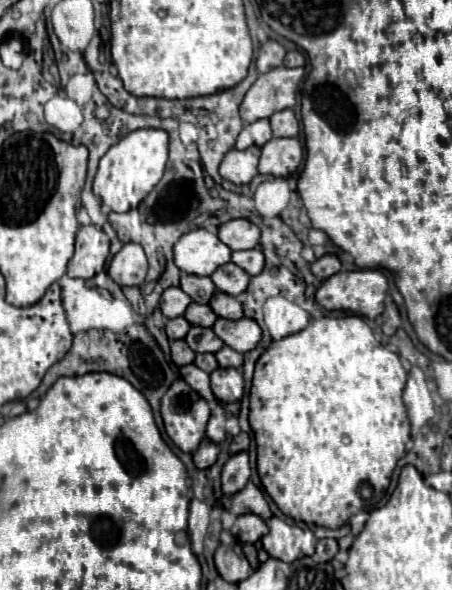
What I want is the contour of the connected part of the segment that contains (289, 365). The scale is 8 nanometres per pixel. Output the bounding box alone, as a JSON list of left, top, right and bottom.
[250,316,410,528]

